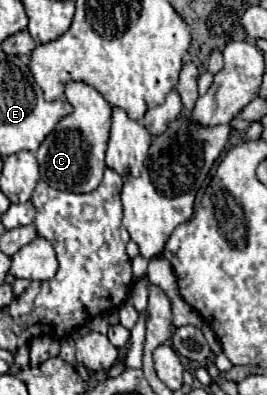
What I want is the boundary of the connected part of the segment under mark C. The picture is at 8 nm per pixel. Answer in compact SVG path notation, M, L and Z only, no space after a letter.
M67 83L65 97L73 105L73 113L63 117L55 125L55 133L51 133L41 147L37 149L35 157L39 161L41 179L51 187L69 193L89 193L95 191L103 179L105 167L105 149L109 139L111 127L111 107L103 99L103 95L89 87L87 83Z

